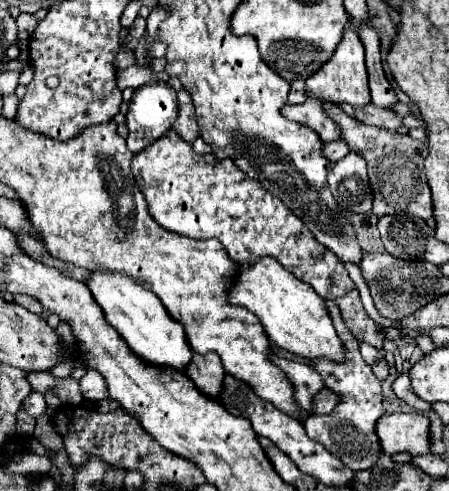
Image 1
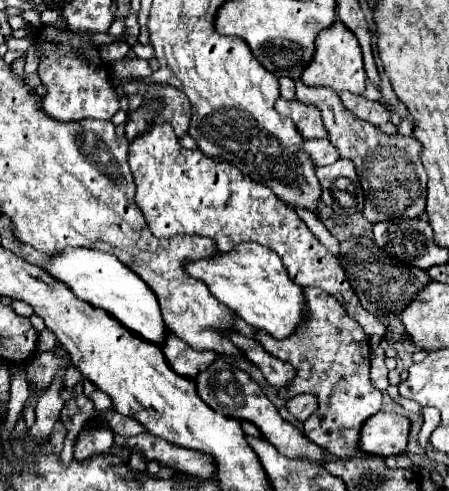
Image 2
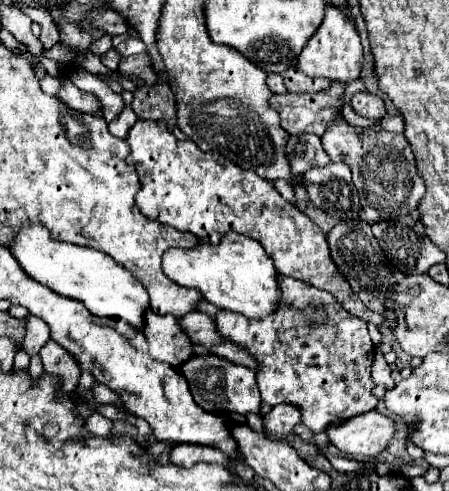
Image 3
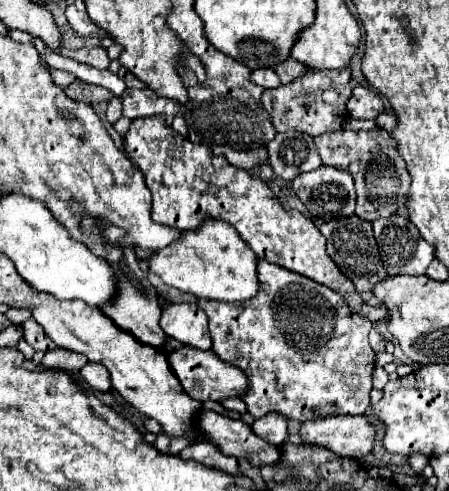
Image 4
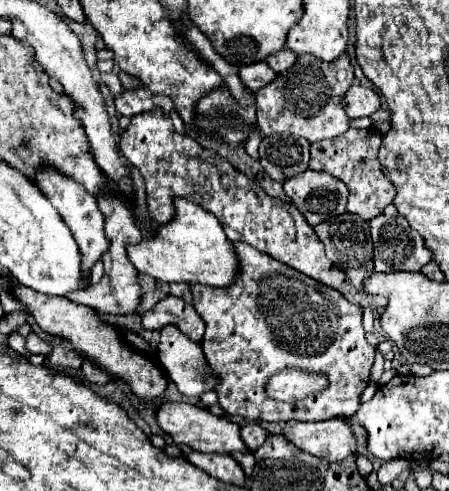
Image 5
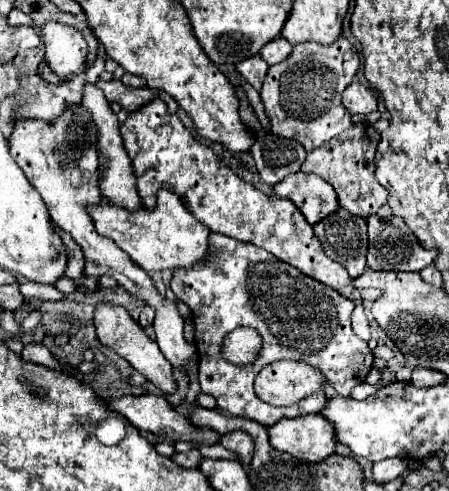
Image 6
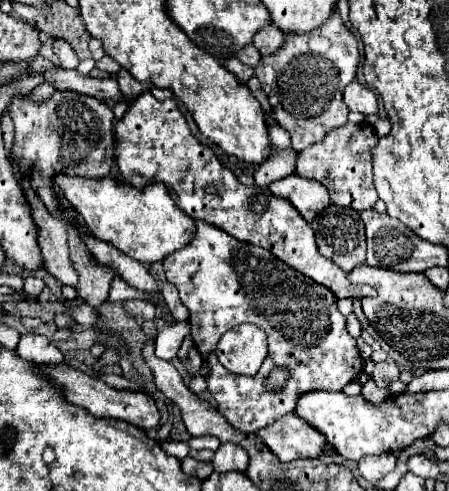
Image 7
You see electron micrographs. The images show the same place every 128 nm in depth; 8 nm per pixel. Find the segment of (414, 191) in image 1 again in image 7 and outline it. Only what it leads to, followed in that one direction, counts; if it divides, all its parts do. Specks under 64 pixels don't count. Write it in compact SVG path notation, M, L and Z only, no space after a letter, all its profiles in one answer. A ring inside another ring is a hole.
M270 24L270 26L262 28L262 30L256 34L254 46L256 46L256 50L258 50L262 56L268 56L268 54L272 56L272 54L276 54L276 52L280 50L280 44L284 44L284 40L286 40L286 34L280 32L274 24ZM346 122L342 128L332 130L322 142L310 146L300 152L296 174L302 178L314 178L322 182L328 192L330 200L342 208L354 208L358 212L374 208L378 202L378 192L372 182L372 150L378 144L378 134L368 122L352 124Z

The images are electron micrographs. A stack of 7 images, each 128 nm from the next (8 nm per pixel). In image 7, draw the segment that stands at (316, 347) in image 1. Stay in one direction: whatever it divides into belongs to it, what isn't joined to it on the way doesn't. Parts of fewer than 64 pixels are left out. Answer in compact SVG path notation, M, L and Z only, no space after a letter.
M60 174L54 178L54 182L62 190L64 198L76 208L76 212L80 212L96 238L114 244L124 254L142 264L162 262L164 256L188 246L196 234L196 222L186 212L176 208L168 188L164 188L160 182L148 184L142 192L130 184L116 182L110 176L104 180L90 180Z

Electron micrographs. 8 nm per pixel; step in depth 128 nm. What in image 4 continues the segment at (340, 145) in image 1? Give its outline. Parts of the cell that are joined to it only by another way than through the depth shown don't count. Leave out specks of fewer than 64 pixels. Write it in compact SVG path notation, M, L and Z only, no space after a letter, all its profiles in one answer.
M304 132L278 134L268 144L268 154L274 174L284 180L294 180L298 174L322 166L320 154L316 152L314 138Z

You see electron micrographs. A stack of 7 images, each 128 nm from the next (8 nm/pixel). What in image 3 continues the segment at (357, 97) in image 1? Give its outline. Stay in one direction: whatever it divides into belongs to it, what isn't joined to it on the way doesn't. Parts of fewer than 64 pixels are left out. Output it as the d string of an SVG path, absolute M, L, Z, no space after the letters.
M328 6L324 22L316 30L316 34L308 40L304 50L298 56L298 68L312 78L326 78L330 82L348 84L360 78L362 70L362 44L358 30L352 26L352 20L338 8Z

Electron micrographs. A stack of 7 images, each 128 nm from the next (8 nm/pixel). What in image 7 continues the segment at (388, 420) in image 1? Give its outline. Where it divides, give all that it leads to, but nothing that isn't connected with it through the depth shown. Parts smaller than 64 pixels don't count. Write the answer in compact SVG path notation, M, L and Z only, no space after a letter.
M296 412L286 414L270 426L256 432L262 442L278 456L280 462L294 462L306 458L318 458L324 454L324 434L316 432L306 420L300 420Z

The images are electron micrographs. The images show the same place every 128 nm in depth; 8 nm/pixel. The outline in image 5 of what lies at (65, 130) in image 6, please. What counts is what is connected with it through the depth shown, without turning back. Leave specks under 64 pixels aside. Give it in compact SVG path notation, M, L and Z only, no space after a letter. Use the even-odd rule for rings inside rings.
M42 170L36 176L36 186L42 190L42 194L52 202L52 206L58 210L58 214L64 218L64 222L68 224L68 228L74 234L74 240L80 246L82 252L82 262L84 262L84 272L88 274L94 266L94 262L100 258L100 254L106 252L106 248L110 246L108 238L104 236L104 216L96 206L96 198L92 198L92 194L86 192L86 188L74 180L70 180L68 176L62 176L60 172L52 172L52 170ZM174 326L162 328L160 334L158 360L178 390L192 398L200 398L204 392L214 390L216 376L212 376L200 344L188 340Z

